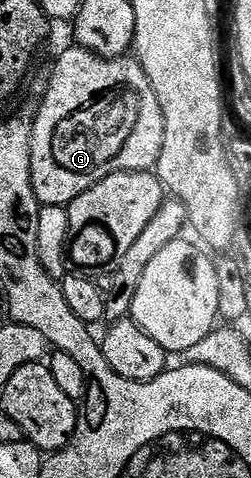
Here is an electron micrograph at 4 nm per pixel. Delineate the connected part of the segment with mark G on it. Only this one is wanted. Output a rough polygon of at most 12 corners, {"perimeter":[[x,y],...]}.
{"perimeter":[[71,46],[32,116],[30,185],[68,206],[148,172],[164,110],[137,59]]}

